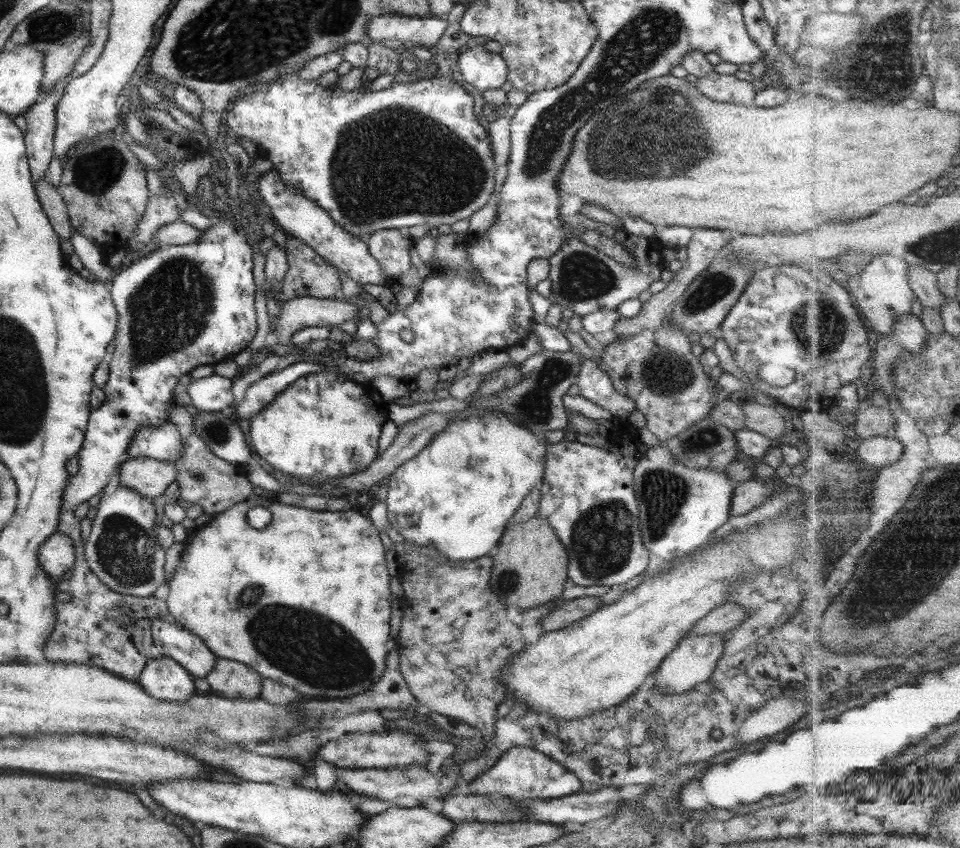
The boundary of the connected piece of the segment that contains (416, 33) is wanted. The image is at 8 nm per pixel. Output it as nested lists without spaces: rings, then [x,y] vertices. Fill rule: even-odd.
[[[392,12],[370,18],[366,35],[377,43],[381,40],[399,40],[426,47],[433,46],[441,38],[445,27],[444,17],[407,17]]]

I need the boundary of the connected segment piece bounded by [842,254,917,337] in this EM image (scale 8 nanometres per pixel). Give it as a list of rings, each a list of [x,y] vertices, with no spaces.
[[[889,254],[873,255],[871,262],[865,266],[865,270],[861,274],[842,277],[843,282],[856,299],[856,304],[860,306],[860,310],[868,317],[872,328],[878,333],[894,337],[893,325],[896,316],[911,314],[911,306],[913,306],[917,296],[912,290],[908,278],[909,267],[910,263],[898,256]]]

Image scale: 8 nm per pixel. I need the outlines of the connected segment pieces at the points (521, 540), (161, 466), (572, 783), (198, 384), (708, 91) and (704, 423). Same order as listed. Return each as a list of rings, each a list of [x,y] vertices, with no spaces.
[[[534,515],[525,522],[508,524],[500,536],[497,546],[498,552],[492,556],[493,562],[489,577],[489,588],[497,600],[500,600],[506,607],[517,607],[519,611],[529,610],[553,600],[559,601],[564,582],[567,579],[568,556],[564,546],[544,518]]]
[[[149,457],[126,458],[118,466],[119,484],[143,498],[157,498],[175,481],[174,464]]]
[[[529,747],[508,748],[492,767],[467,783],[468,794],[478,794],[479,796],[500,794],[500,796],[508,796],[514,801],[521,802],[523,800],[556,799],[579,793],[581,785],[577,777],[553,761],[543,753]]]
[[[215,374],[201,379],[193,379],[187,385],[191,410],[220,412],[223,408],[231,406],[231,402],[233,402],[232,381]]]
[[[715,71],[697,78],[694,86],[703,96],[715,102],[728,102],[734,105],[750,105],[756,93],[749,81],[739,80],[733,75],[719,74]]]
[[[708,418],[701,419],[672,437],[665,442],[661,441],[660,446],[668,450],[673,460],[689,469],[712,468],[716,472],[722,472],[725,466],[734,460],[737,452],[733,432],[720,424],[711,422]]]

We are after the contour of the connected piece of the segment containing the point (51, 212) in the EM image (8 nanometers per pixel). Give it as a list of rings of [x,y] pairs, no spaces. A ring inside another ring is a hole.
[[[43,178],[41,181],[37,181],[33,188],[40,202],[41,209],[47,216],[48,222],[55,231],[55,234],[62,240],[70,238],[72,226],[69,222],[65,203],[57,194],[55,187],[51,187],[51,184]]]

